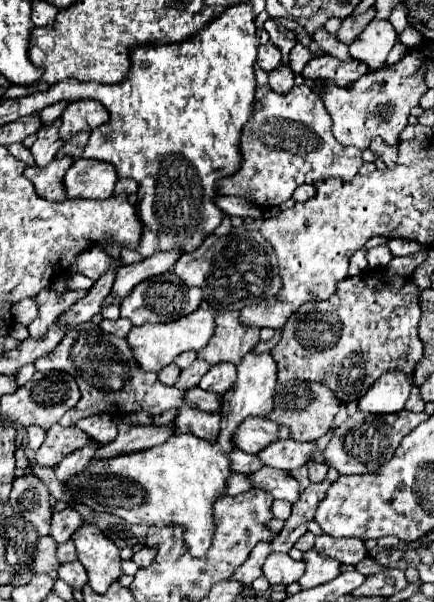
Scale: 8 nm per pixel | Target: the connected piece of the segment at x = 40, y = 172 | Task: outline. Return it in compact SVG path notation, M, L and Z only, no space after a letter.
M62 157L50 161L46 167L30 165L26 167L26 177L34 183L36 193L42 197L50 197L54 201L64 201L66 199L66 187L64 187L64 175L72 167L74 159L72 157Z

